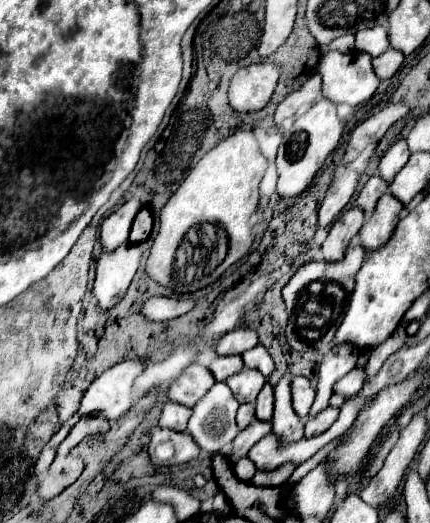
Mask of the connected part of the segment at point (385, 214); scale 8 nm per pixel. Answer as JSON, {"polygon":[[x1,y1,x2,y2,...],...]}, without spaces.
{"polygon":[[389,192,377,200,373,216,361,228,361,244,365,250,375,250,389,240,399,222,401,208,403,204]]}

